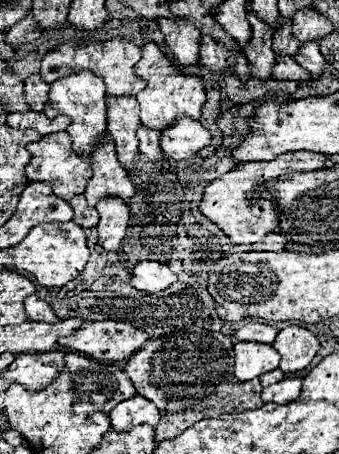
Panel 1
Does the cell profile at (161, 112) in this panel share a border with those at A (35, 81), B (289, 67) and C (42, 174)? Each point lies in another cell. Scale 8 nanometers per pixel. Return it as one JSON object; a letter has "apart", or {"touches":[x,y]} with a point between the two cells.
{"A":"apart","B":"apart","C":"apart"}

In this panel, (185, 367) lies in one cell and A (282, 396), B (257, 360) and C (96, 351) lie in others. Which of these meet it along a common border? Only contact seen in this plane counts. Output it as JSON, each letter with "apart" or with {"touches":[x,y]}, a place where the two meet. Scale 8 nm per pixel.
{"A":{"touches":[260,395]},"B":{"touches":[233,370]},"C":{"touches":[136,351]}}

